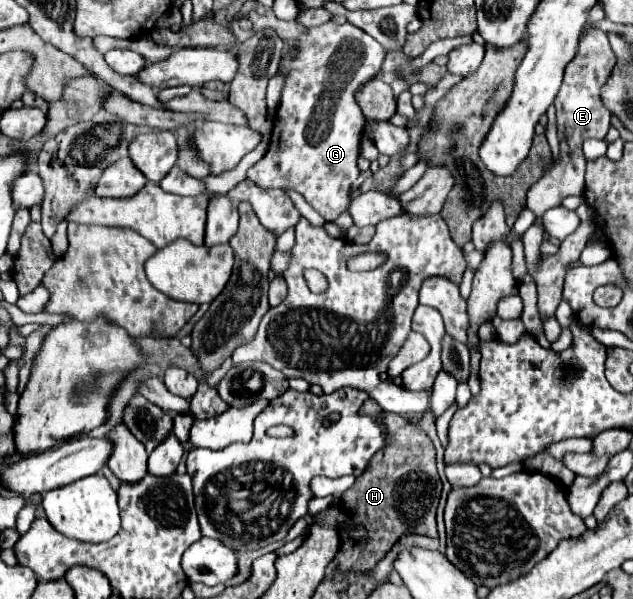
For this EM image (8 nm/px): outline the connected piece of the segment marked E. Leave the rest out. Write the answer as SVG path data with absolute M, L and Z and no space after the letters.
M588 29L582 37L580 47L572 63L566 67L566 75L562 87L556 95L556 125L558 125L558 139L560 139L560 159L552 163L552 167L544 173L544 177L530 187L526 195L526 207L542 217L548 209L562 203L568 195L582 195L584 191L584 169L586 159L582 153L582 143L590 137L604 139L610 129L610 111L602 105L600 87L606 83L608 75L616 65L616 55L608 43L608 37L600 29Z

